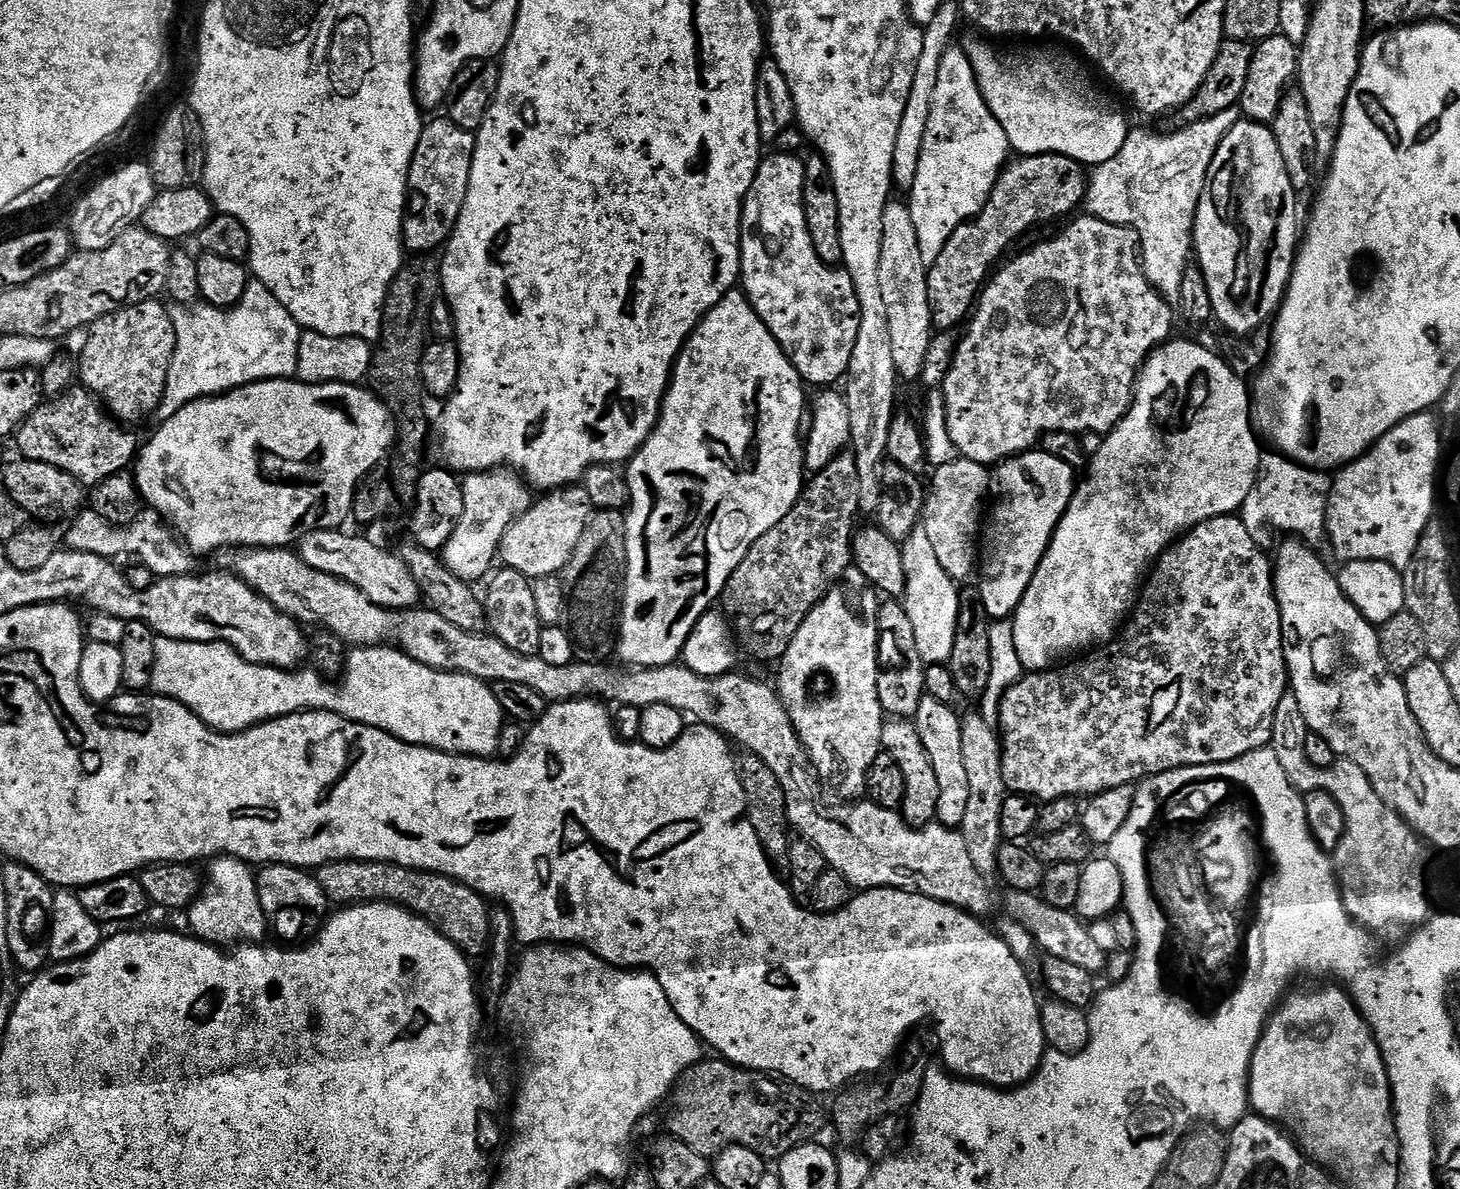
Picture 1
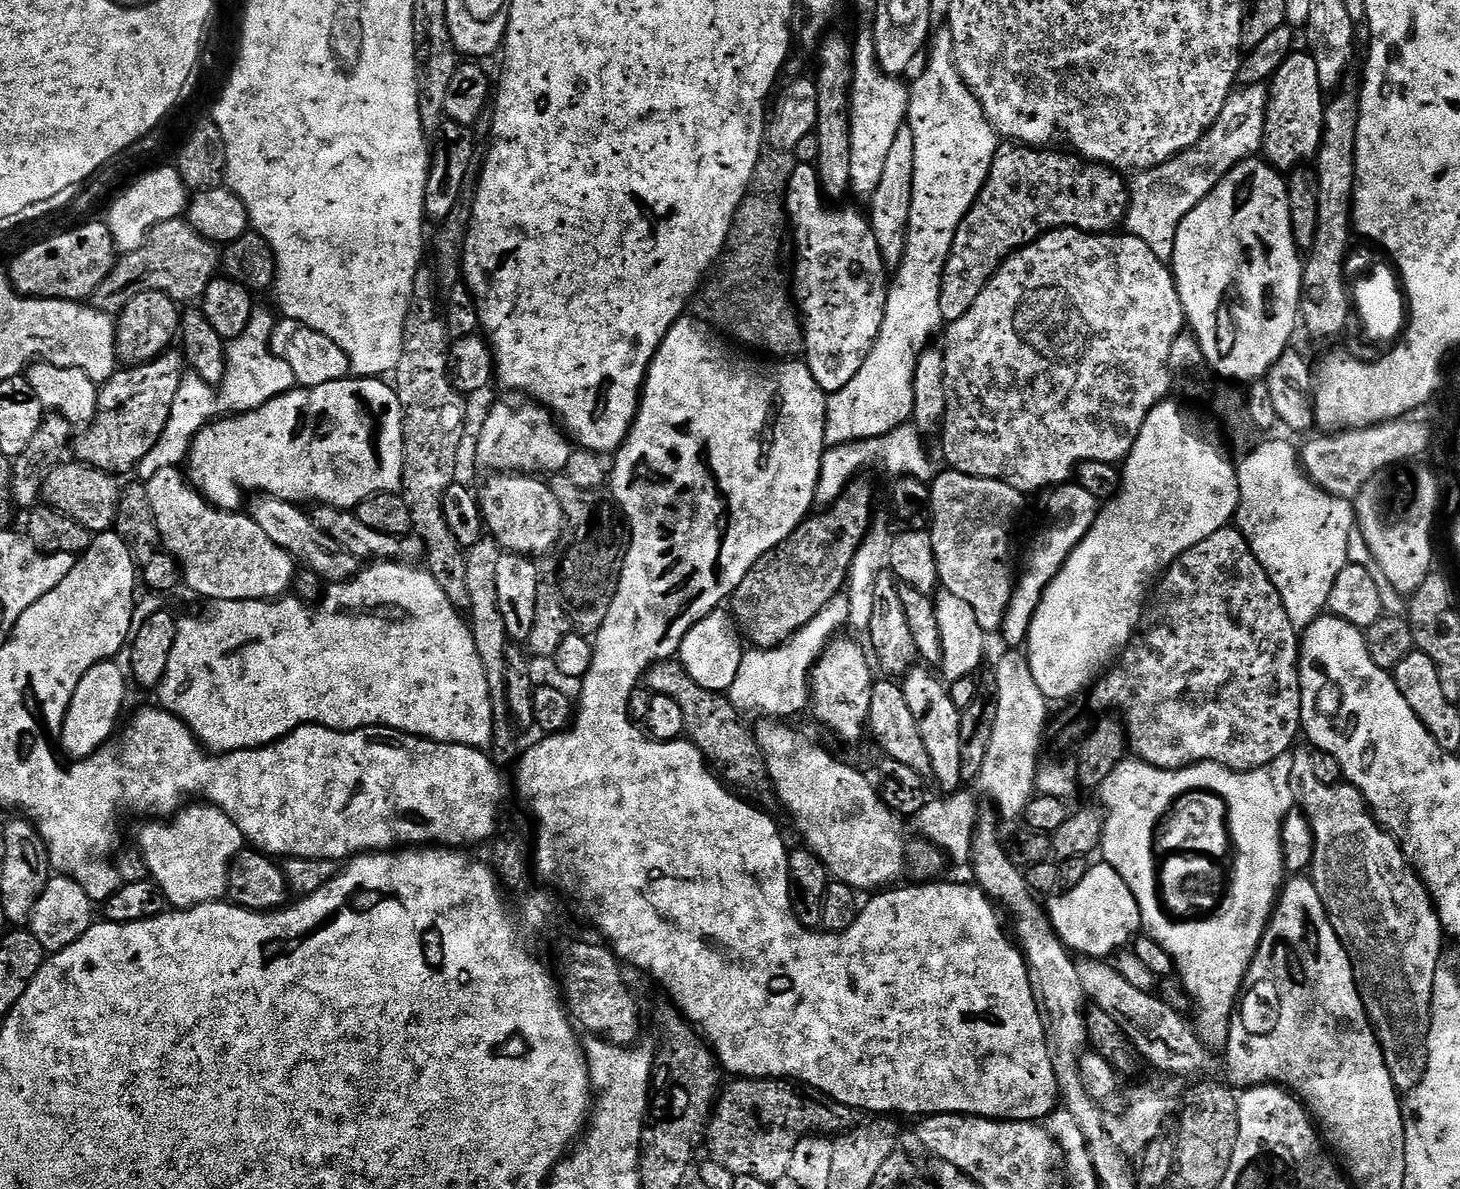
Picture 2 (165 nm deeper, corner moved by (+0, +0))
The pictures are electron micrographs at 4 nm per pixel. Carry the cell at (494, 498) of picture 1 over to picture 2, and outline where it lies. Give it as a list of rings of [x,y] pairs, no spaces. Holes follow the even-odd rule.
[[[512,394],[509,400],[500,400],[488,412],[484,425],[480,428],[480,437],[476,440],[476,456],[489,473],[515,472],[517,474],[563,473],[566,462],[570,462],[573,445],[569,437],[562,431],[557,417],[545,405],[520,394]]]

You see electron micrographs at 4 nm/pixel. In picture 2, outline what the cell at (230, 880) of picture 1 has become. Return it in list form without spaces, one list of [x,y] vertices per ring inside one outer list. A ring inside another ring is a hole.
[[[192,802],[181,807],[167,822],[148,823],[152,824],[140,832],[140,852],[148,867],[147,875],[166,894],[173,909],[215,904],[228,896],[232,859],[245,851],[246,841],[242,830],[221,808],[207,802]]]

